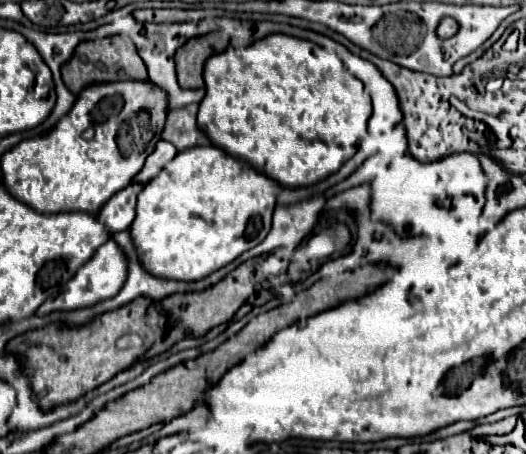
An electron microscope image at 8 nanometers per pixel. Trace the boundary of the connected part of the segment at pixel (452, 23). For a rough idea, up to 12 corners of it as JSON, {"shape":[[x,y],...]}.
{"shape":[[445,17],[437,35],[441,39],[453,37],[459,29],[459,23],[451,17]]}

